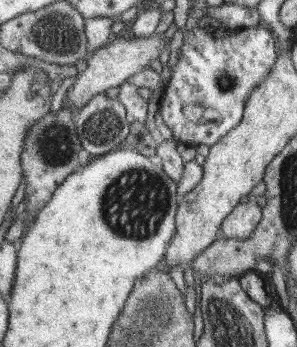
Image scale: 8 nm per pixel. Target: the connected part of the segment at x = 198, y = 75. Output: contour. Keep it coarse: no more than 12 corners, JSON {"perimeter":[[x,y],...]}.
{"perimeter":[[198,26],[159,100],[173,138],[217,144],[278,58],[276,36]]}

